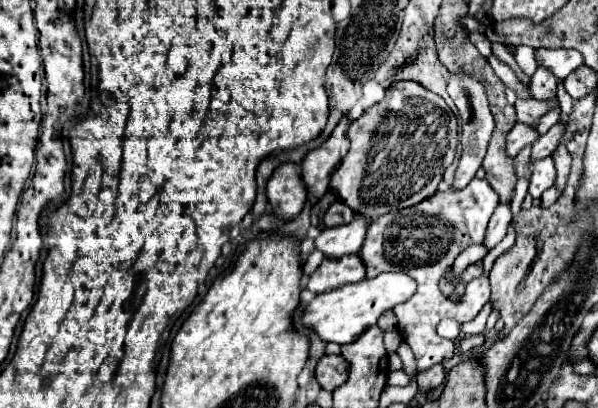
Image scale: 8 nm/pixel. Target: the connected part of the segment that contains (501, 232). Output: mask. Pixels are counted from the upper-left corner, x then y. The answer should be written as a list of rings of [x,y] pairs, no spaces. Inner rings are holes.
[[[499,203],[491,221],[489,221],[489,231],[487,231],[487,237],[485,237],[485,245],[489,249],[493,249],[507,233],[507,227],[513,219],[513,213],[511,213],[511,205],[509,203]]]

